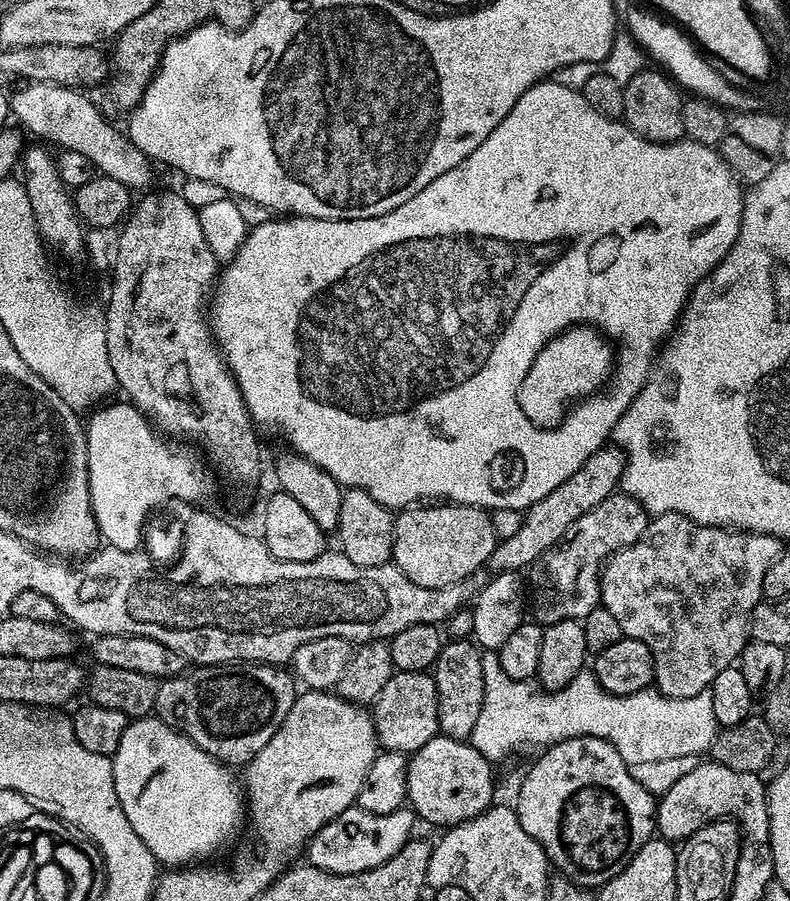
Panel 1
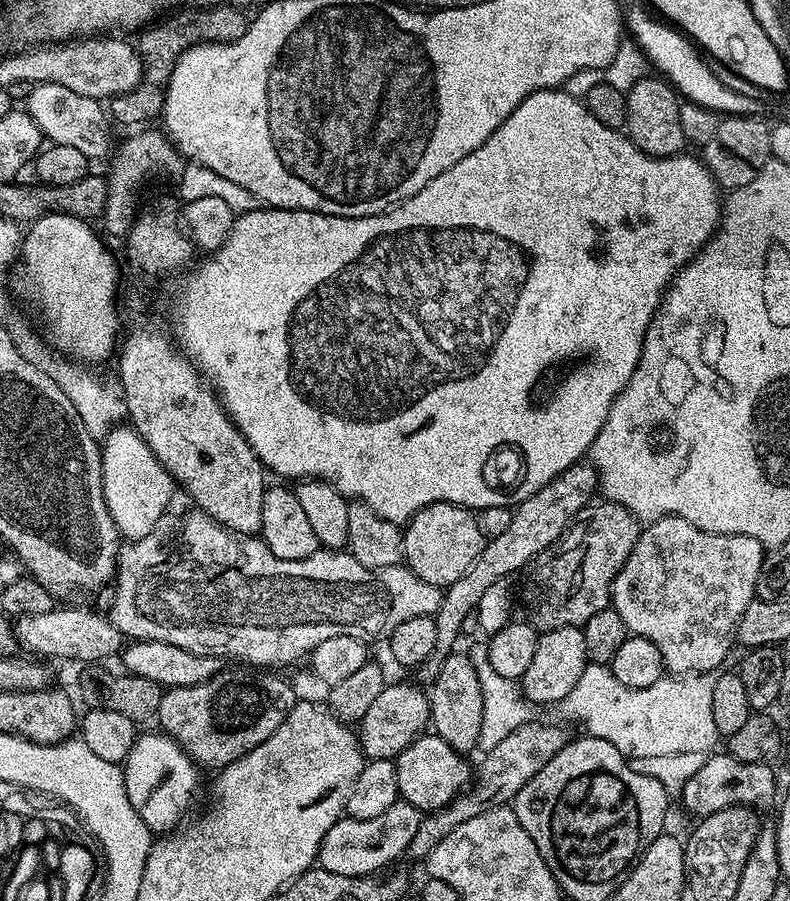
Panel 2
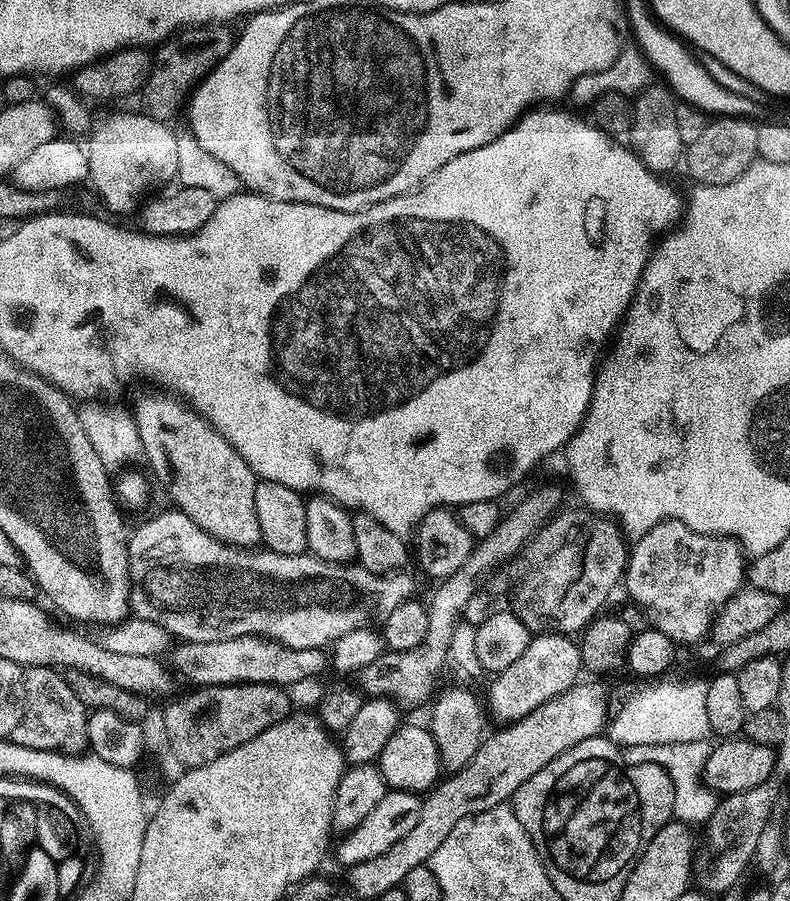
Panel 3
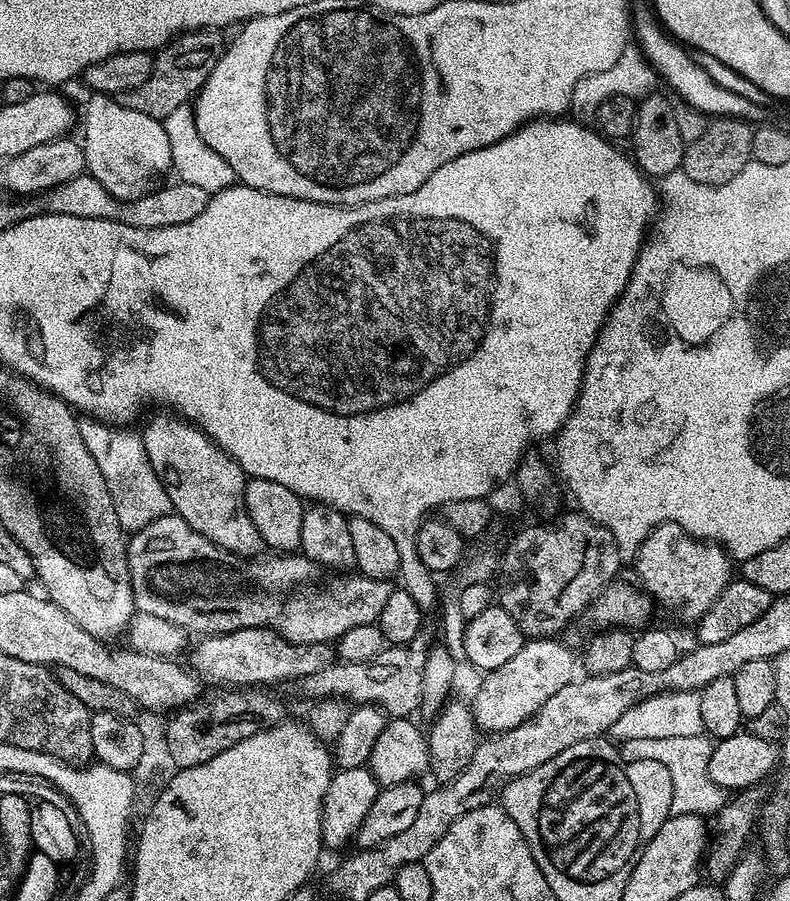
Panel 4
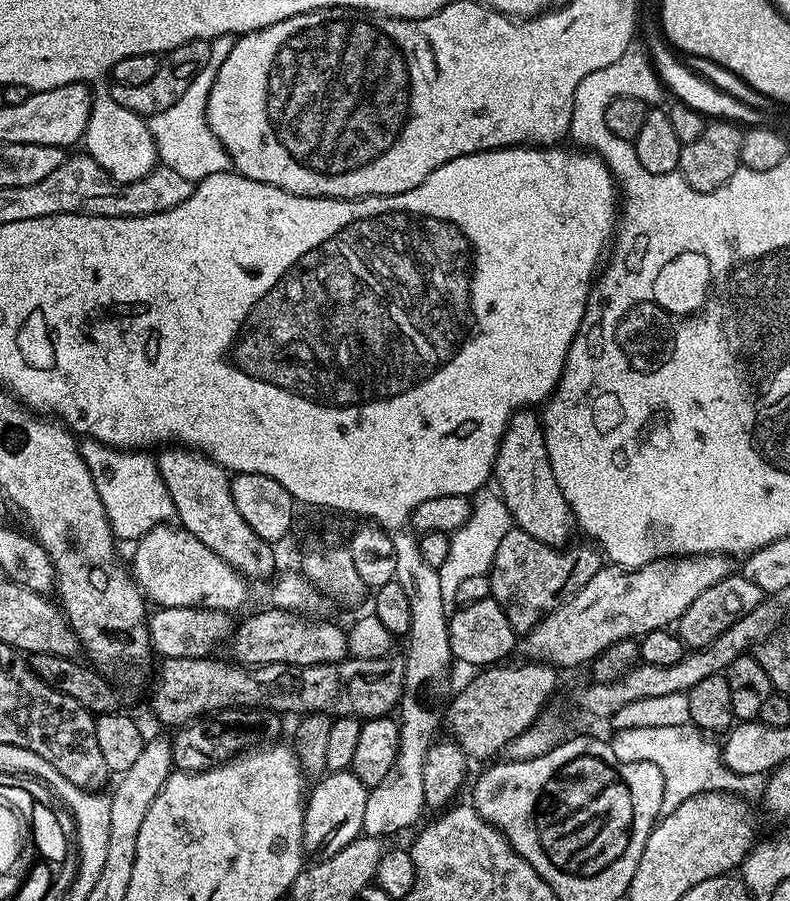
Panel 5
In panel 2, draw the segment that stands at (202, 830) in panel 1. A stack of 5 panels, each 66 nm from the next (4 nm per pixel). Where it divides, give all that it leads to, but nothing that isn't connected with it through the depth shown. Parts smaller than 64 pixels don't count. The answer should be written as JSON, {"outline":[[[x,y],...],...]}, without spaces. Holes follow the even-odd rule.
{"outline":[[[148,732],[145,736],[144,733],[137,735],[130,754],[124,760],[122,771],[126,794],[144,825],[153,834],[168,834],[181,823],[179,820],[183,818],[184,811],[191,806],[192,795],[200,784],[201,773],[170,737],[156,732]],[[152,776],[164,776],[164,781],[153,792]]]}

